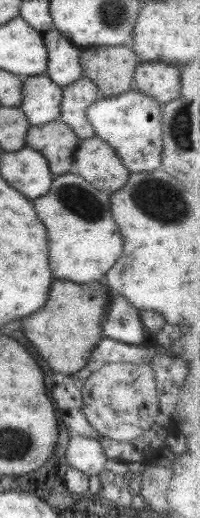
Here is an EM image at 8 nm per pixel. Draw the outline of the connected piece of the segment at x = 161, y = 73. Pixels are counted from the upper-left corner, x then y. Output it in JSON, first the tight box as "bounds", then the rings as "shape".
{"bounds":[132,61,179,105],"shape":[[[139,61],[132,83],[134,89],[159,101],[159,105],[179,97],[179,71],[170,65]]]}

